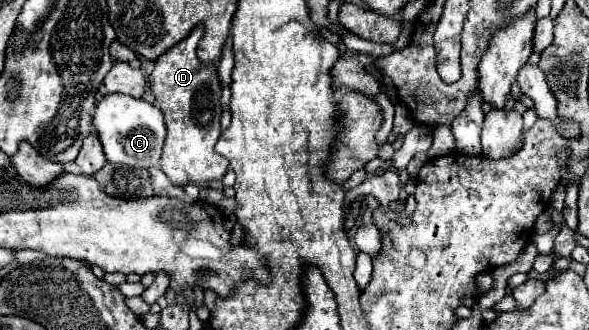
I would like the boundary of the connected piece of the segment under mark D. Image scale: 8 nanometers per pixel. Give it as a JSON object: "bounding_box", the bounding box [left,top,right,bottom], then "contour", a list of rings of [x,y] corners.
{"bounding_box":[149,27,229,185],"contour":[[[195,27],[191,35],[179,41],[175,47],[165,51],[149,75],[151,89],[159,103],[159,109],[165,115],[167,139],[161,155],[161,169],[173,185],[207,185],[213,179],[223,179],[229,161],[215,153],[215,143],[221,135],[221,85],[217,79],[215,65],[201,65],[195,49],[203,35],[203,27]]]}

